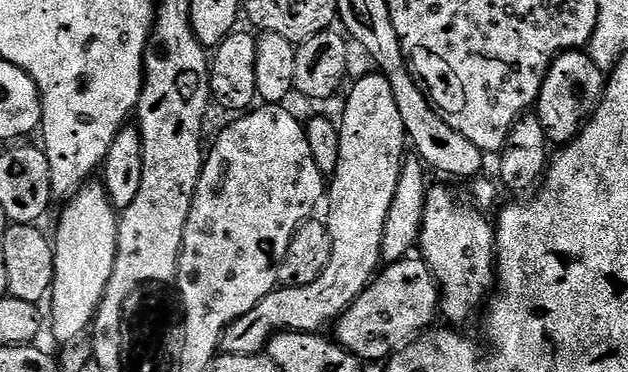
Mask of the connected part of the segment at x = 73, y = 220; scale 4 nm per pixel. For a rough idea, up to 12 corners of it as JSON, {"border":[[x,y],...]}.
{"border":[[102,183],[66,201],[53,232],[51,332],[92,327],[118,250]]}

